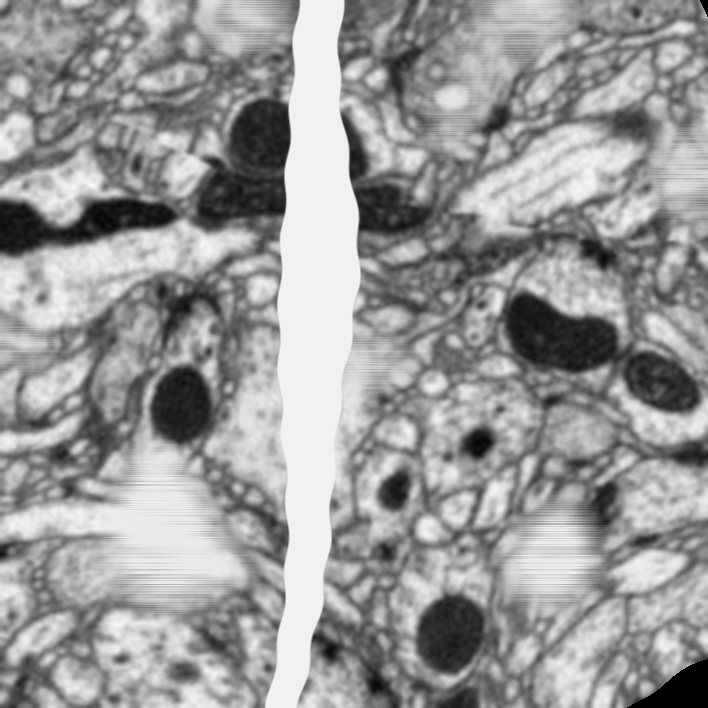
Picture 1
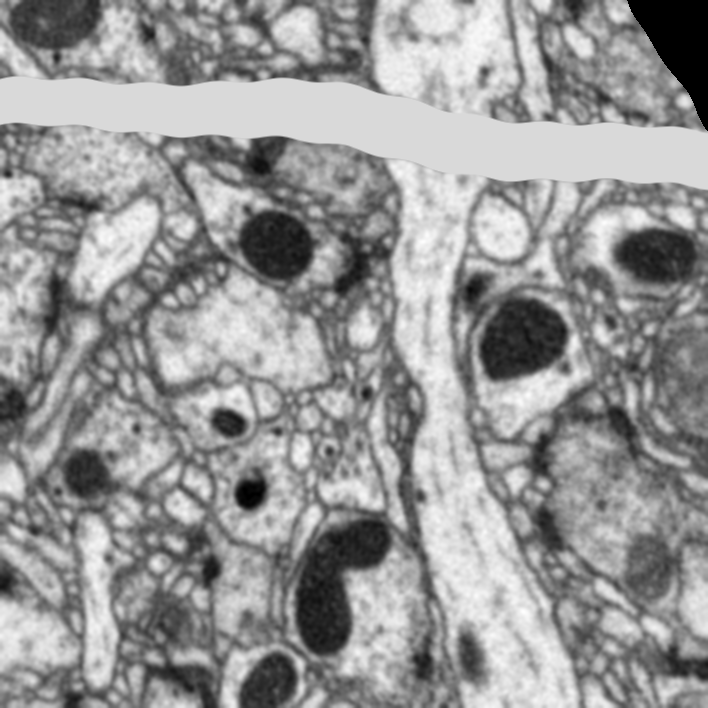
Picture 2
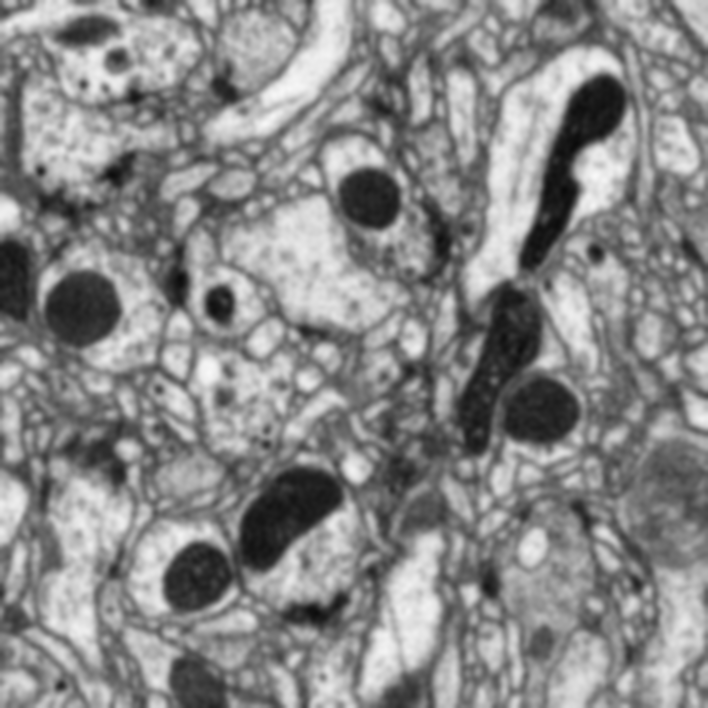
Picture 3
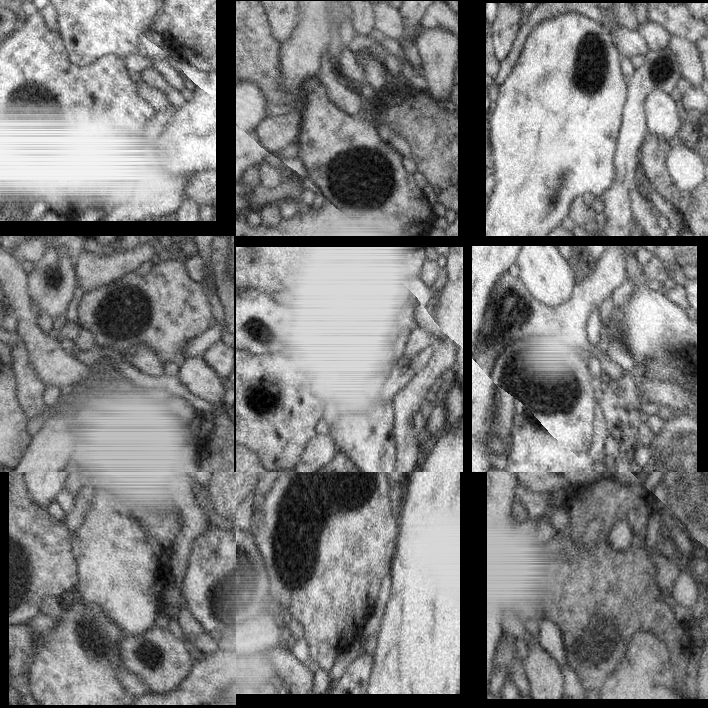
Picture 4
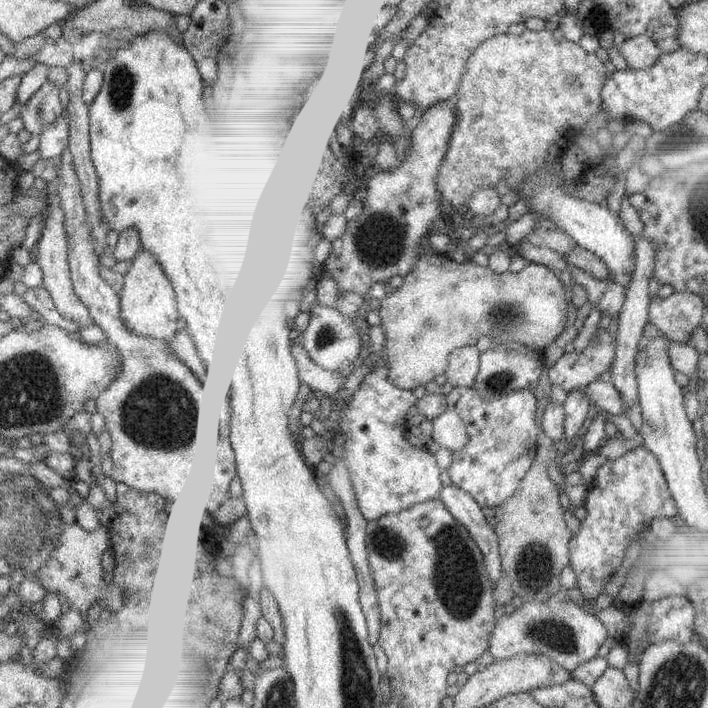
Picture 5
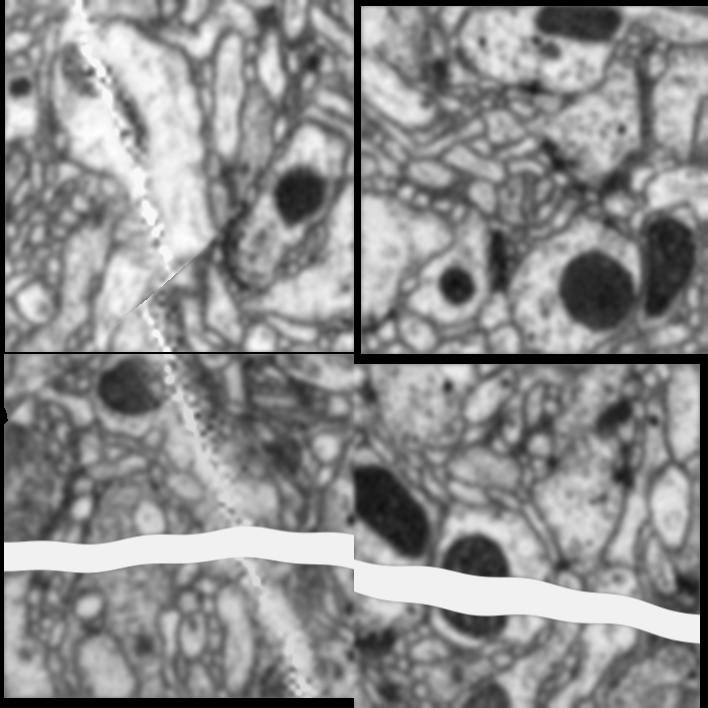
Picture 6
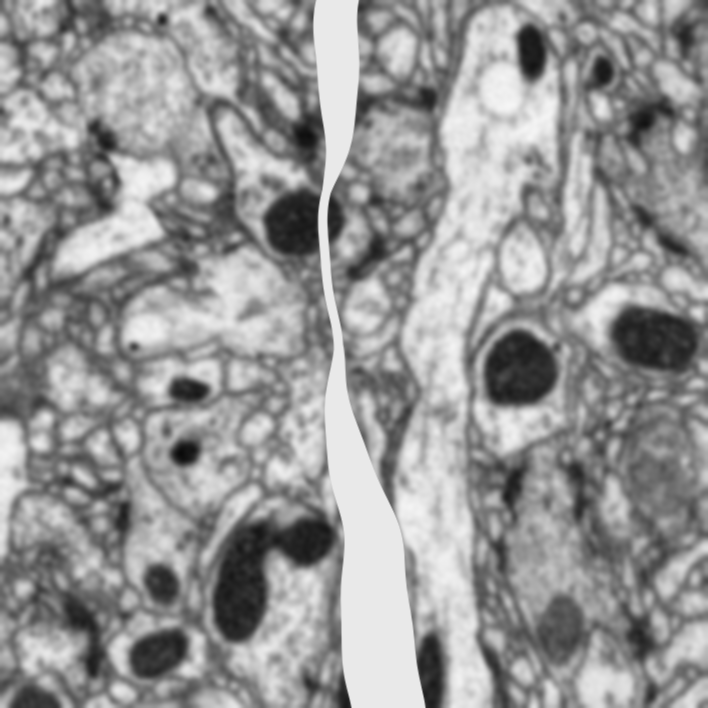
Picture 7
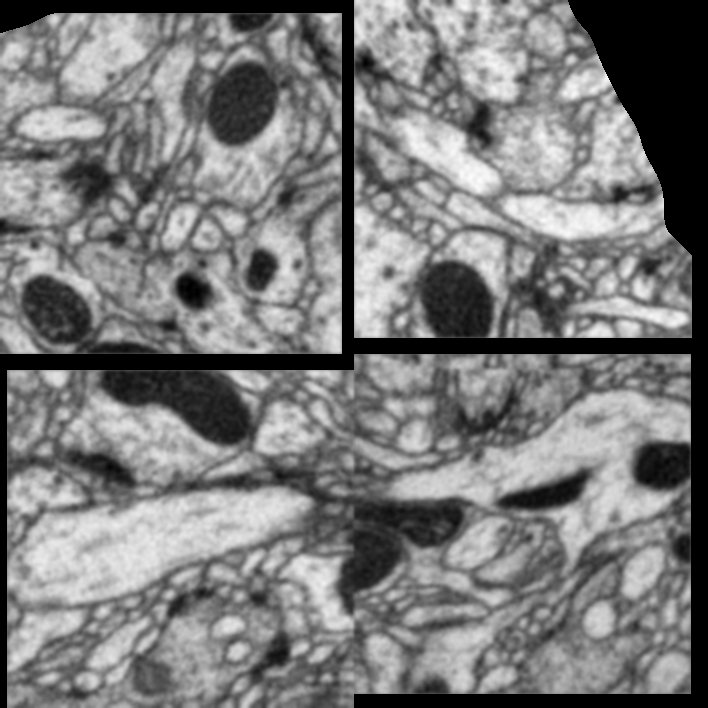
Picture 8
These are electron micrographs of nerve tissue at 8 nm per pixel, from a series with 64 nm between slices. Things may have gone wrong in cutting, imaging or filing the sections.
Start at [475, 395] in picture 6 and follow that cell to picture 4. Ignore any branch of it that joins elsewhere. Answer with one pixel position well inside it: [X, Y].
[201, 378]

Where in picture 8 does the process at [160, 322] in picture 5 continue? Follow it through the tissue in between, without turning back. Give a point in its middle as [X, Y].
[480, 543]

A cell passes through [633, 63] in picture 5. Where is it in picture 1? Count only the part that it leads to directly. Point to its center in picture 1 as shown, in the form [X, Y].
[75, 678]

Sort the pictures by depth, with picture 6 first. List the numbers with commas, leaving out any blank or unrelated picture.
6, 3, 1, 8, 4, 2, 7, 5

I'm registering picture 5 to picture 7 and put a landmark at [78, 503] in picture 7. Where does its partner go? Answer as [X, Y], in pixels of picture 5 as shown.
[598, 471]

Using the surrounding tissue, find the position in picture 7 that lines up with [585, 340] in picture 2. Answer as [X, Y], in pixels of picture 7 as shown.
[570, 392]

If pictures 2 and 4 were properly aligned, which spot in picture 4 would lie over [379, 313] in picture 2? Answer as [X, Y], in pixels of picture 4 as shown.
[429, 284]

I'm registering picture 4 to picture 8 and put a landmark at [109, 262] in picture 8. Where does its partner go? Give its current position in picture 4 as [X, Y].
[229, 471]

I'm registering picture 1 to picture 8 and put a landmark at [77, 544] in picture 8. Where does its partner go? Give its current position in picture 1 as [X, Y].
[594, 171]

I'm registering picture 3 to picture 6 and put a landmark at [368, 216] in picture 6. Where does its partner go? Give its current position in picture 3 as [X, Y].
[305, 220]

